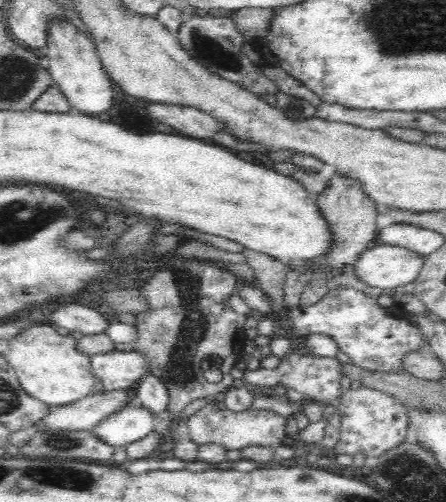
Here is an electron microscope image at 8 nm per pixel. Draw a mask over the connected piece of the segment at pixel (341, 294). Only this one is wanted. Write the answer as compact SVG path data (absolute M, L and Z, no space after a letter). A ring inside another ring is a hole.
M332 289L314 306L297 306L290 309L287 316L300 336L319 333L330 336L338 344L339 351L350 357L351 365L372 372L392 372L403 368L401 361L405 353L423 349L423 332L406 318L387 316L385 309L357 289Z

